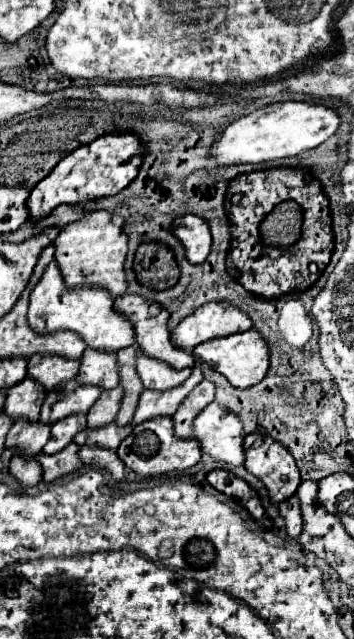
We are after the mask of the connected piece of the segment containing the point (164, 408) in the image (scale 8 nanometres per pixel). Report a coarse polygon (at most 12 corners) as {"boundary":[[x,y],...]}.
{"boundary":[[194,366],[176,390],[144,390],[134,424],[158,414],[172,416],[184,398],[204,380]]}

